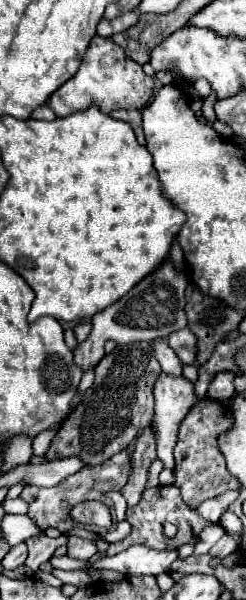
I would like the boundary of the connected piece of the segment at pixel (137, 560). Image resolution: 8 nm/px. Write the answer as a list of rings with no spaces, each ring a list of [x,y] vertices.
[[[141,545],[129,547],[113,557],[101,557],[97,569],[115,569],[125,575],[159,575],[167,573],[171,563],[177,559],[177,551],[153,551]]]

